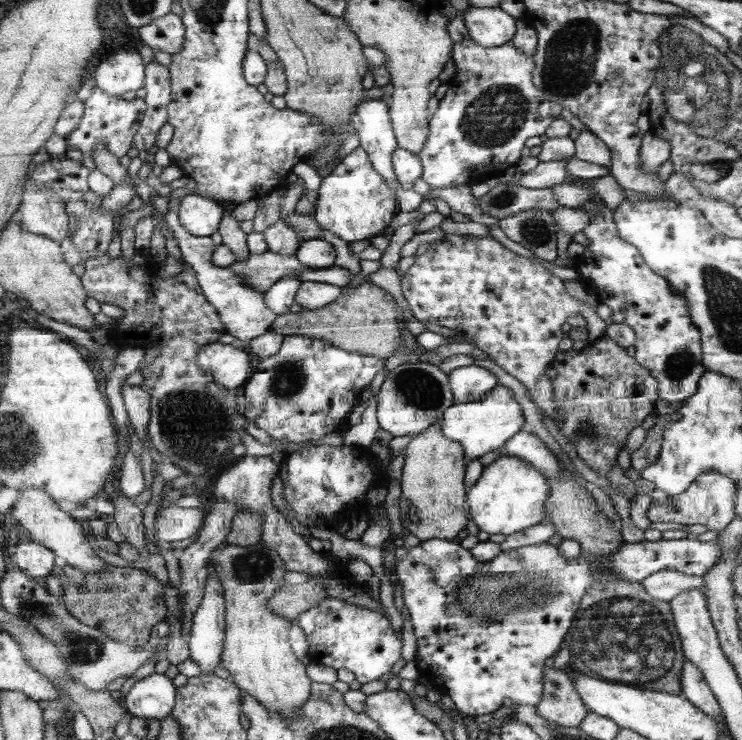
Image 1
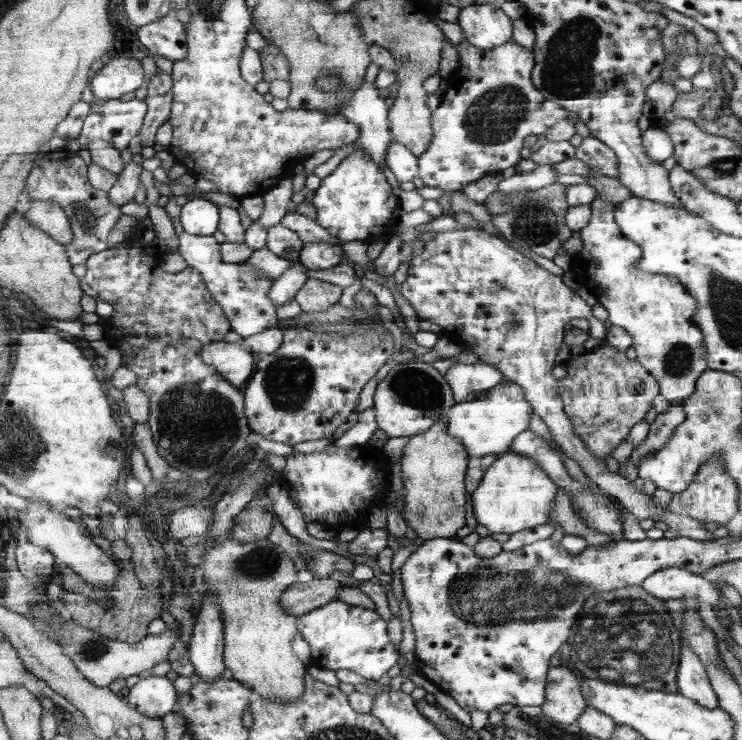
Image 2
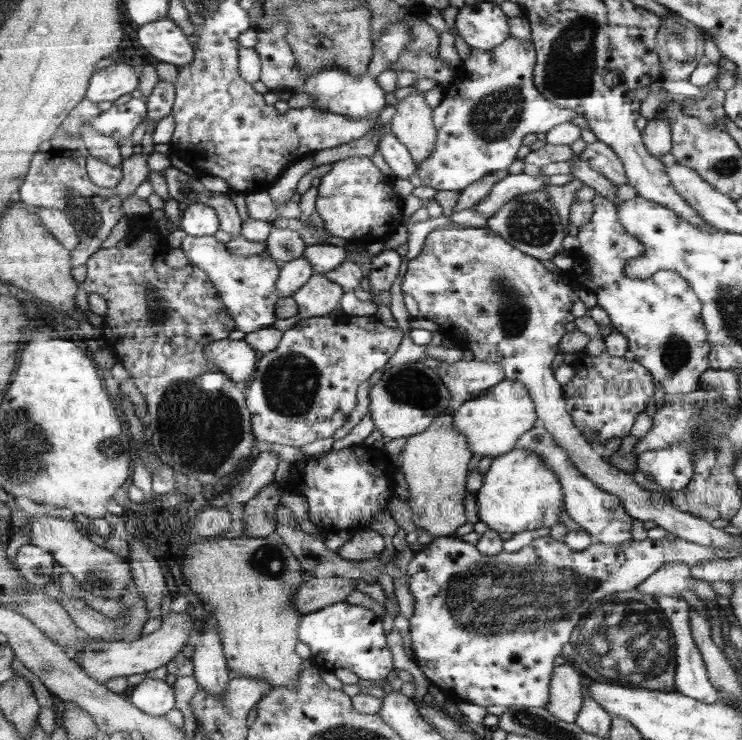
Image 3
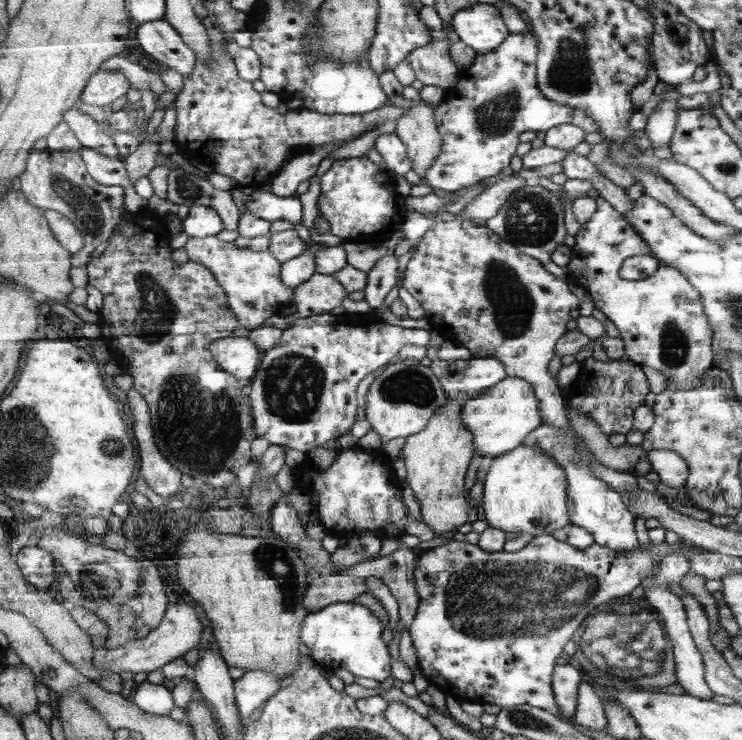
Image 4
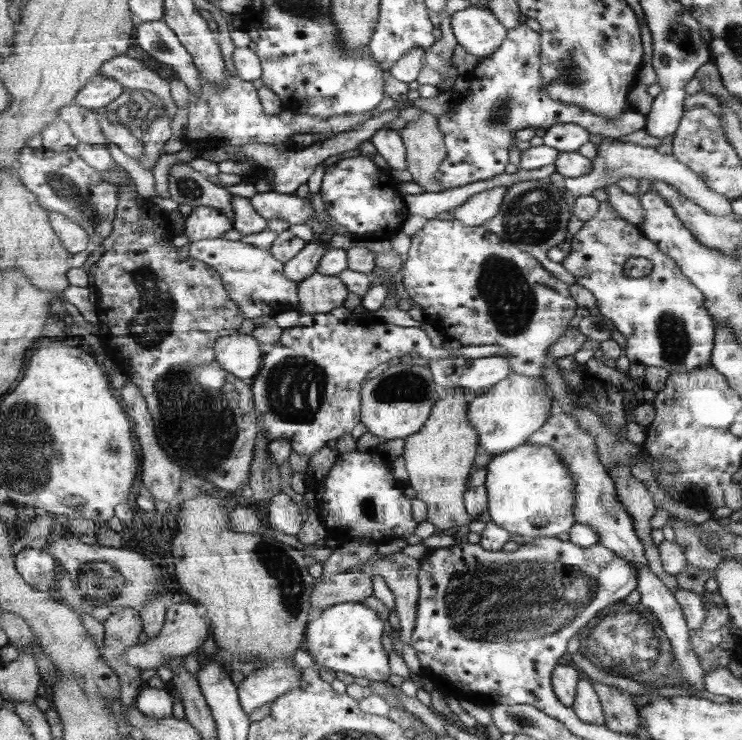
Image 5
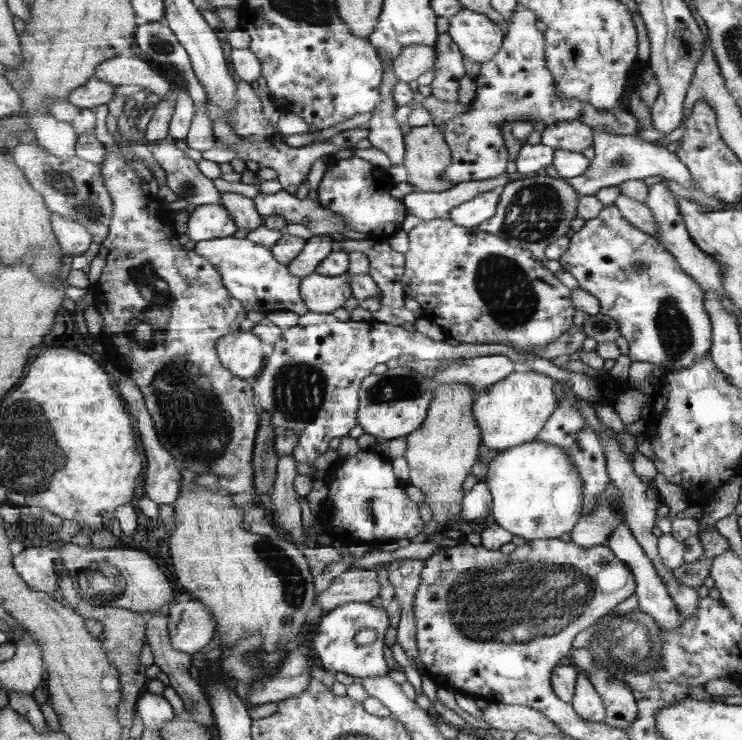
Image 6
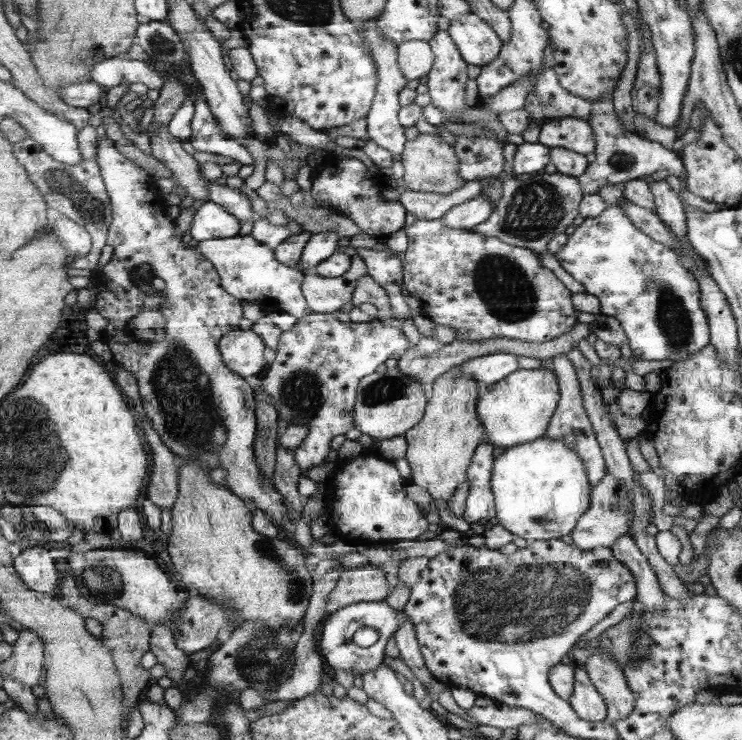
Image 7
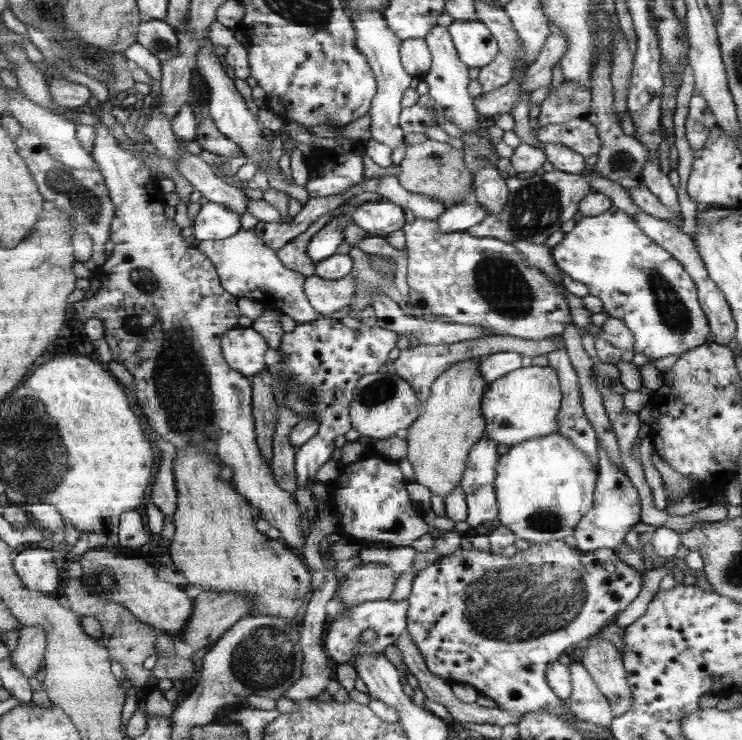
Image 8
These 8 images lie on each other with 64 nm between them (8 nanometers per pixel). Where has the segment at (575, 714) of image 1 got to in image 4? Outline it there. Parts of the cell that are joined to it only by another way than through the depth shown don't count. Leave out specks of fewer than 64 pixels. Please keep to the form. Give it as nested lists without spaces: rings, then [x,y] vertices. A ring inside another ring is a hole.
[[[565,664],[555,667],[554,679],[551,688],[555,692],[555,698],[563,714],[572,720],[575,716],[576,707],[579,704],[579,685],[583,683],[582,672],[572,665]]]

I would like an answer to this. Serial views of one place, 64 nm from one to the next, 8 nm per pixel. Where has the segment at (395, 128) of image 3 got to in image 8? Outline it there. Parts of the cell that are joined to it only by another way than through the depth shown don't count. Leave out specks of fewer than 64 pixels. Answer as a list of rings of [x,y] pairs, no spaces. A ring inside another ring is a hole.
[[[429,137],[420,143],[408,142],[404,159],[398,165],[397,177],[406,191],[434,198],[449,207],[462,204],[474,183],[459,144],[439,142]]]

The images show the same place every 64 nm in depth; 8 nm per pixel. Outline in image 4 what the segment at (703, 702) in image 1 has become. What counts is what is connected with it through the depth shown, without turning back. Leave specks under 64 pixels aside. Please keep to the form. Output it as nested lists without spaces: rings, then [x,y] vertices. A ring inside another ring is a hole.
[[[648,574],[640,585],[643,585],[645,589],[643,594],[645,602],[655,610],[656,614],[660,616],[660,619],[664,620],[666,630],[668,631],[668,638],[672,640],[672,648],[674,648],[676,659],[677,684],[686,691],[686,695],[700,697],[702,700],[712,700],[714,694],[705,680],[705,666],[702,653],[696,648],[696,644],[692,638],[684,603],[672,591],[654,586],[652,579],[654,579],[654,575]]]

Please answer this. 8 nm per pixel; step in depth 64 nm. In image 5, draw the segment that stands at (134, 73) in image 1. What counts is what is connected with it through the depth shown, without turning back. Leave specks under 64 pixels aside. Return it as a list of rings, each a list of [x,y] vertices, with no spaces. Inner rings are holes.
[[[96,75],[79,94],[75,104],[87,109],[107,107],[123,94],[125,88],[120,81],[106,75]]]

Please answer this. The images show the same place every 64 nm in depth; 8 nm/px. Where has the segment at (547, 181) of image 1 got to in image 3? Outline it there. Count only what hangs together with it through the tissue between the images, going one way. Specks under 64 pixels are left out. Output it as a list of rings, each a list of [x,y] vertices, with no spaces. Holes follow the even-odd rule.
[[[524,172],[521,174],[510,173],[500,182],[494,184],[490,194],[479,204],[472,206],[472,209],[478,211],[480,216],[490,218],[500,207],[518,196],[518,194],[540,190],[540,188],[543,188],[543,182],[546,184],[548,180],[549,177],[542,175],[542,172],[538,176],[528,175]]]

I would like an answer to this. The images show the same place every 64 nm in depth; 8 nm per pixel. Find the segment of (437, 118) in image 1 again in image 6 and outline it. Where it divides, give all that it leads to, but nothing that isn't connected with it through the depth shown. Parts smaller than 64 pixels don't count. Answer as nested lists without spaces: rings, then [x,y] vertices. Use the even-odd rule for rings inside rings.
[[[518,3],[504,36],[502,51],[491,61],[482,63],[474,78],[476,95],[470,103],[470,111],[446,120],[443,135],[451,147],[454,160],[445,175],[452,184],[493,179],[506,173],[508,150],[502,136],[502,126],[505,126],[502,120],[509,123],[528,120],[538,127],[564,120],[582,120],[594,132],[600,128],[608,134],[638,133],[638,120],[630,110],[614,108],[600,112],[592,104],[556,96],[556,82],[552,72],[545,68],[546,44],[543,32],[536,27],[538,19],[532,10]]]

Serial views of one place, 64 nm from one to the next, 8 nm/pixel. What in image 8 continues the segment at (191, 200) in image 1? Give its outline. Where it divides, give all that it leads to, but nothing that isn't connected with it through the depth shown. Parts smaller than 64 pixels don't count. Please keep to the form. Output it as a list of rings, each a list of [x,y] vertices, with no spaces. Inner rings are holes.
[[[208,202],[194,218],[190,233],[197,242],[227,239],[242,230],[240,218],[238,212],[232,212],[227,206]]]

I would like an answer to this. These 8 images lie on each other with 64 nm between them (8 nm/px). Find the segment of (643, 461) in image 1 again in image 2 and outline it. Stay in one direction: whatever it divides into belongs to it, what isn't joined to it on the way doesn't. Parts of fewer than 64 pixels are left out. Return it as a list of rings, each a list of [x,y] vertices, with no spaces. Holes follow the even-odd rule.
[[[683,400],[678,402],[670,402],[670,406],[666,412],[658,414],[656,419],[650,425],[648,437],[642,444],[634,447],[631,453],[631,459],[634,465],[638,464],[648,456],[648,454],[656,454],[661,451],[674,437],[674,431],[684,423],[687,418]]]

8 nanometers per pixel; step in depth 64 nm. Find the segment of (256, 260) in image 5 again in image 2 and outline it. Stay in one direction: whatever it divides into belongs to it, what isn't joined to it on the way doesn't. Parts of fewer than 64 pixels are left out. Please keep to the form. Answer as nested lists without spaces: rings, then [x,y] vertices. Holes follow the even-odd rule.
[[[183,231],[179,236],[178,254],[184,257],[187,266],[198,269],[206,282],[208,289],[215,296],[215,300],[222,306],[231,328],[242,338],[254,336],[254,334],[276,327],[276,308],[272,304],[272,298],[268,296],[272,280],[268,276],[262,276],[258,268],[250,264],[230,264],[220,258],[220,243],[213,236],[194,236]]]

